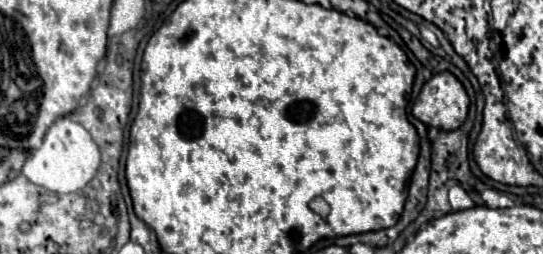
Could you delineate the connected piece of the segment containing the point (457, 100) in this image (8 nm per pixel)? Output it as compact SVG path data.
M439 72L427 80L413 104L413 116L441 130L455 130L467 118L469 96L451 72Z

